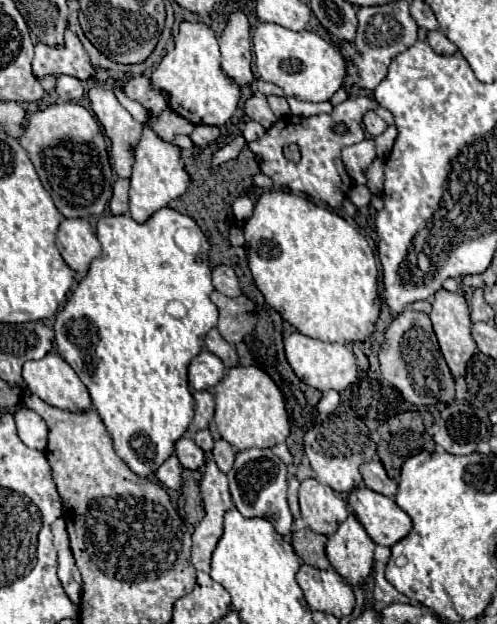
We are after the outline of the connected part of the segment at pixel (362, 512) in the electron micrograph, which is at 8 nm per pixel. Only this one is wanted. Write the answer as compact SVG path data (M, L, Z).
M357 488L349 494L349 504L375 544L395 546L411 532L411 518L397 502L371 488Z

